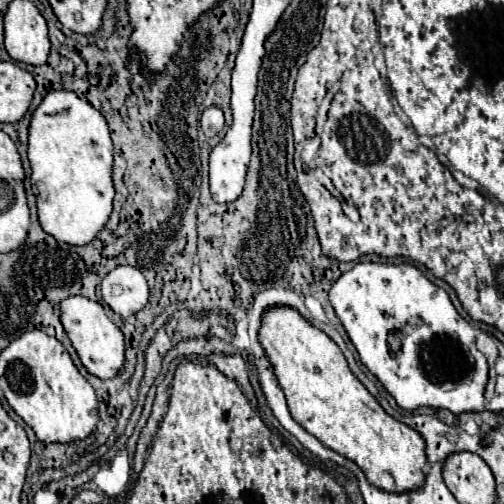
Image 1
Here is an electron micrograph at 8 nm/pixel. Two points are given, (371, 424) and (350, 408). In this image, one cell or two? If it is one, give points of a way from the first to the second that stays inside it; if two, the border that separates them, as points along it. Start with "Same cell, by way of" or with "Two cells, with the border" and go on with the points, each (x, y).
Same cell, by way of (369, 417)

